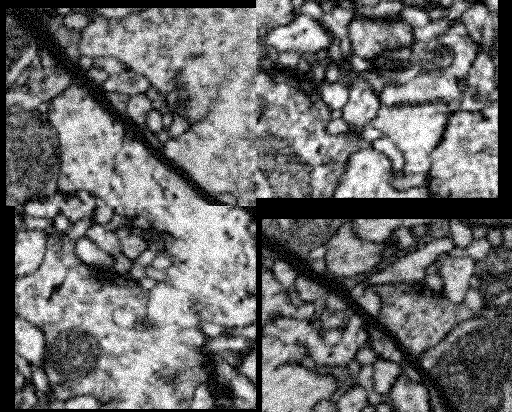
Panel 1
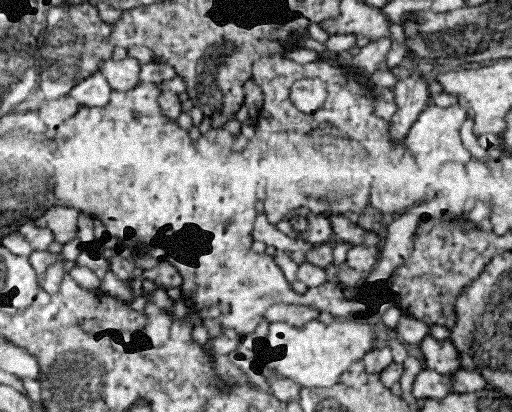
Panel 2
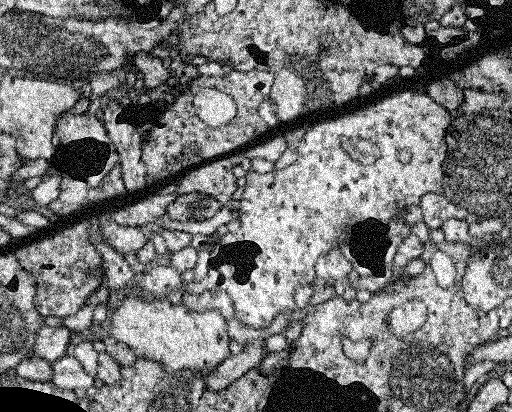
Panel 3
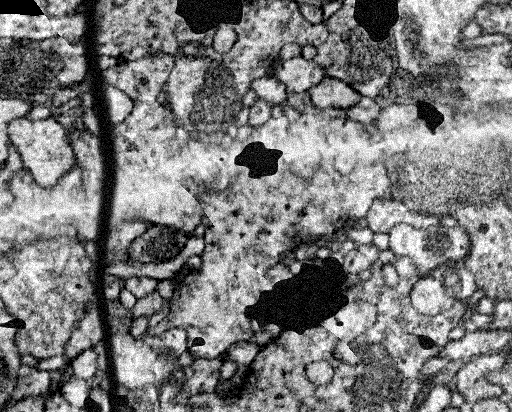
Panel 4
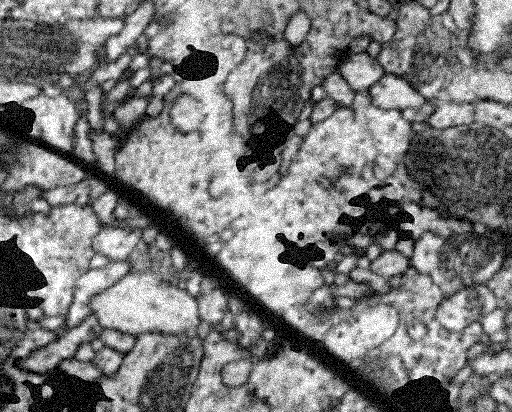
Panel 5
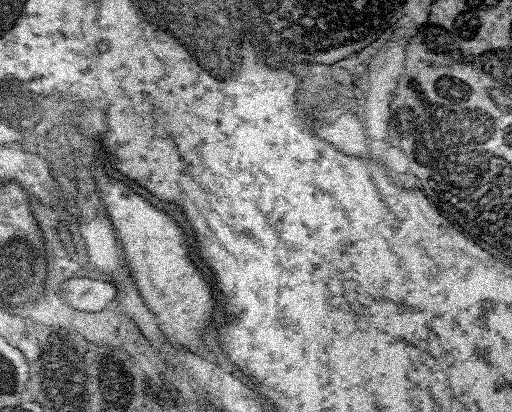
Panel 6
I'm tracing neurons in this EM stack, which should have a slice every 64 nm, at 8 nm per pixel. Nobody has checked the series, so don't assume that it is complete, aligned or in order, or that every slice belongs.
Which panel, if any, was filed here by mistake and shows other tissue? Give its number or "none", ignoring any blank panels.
6

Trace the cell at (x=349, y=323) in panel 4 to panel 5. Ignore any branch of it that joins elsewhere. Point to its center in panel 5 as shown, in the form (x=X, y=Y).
(x=357, y=336)

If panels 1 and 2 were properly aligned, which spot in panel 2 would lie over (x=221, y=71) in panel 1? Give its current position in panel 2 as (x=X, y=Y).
(x=241, y=63)

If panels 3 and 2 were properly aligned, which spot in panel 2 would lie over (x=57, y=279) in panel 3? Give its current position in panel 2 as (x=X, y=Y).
(x=440, y=292)

